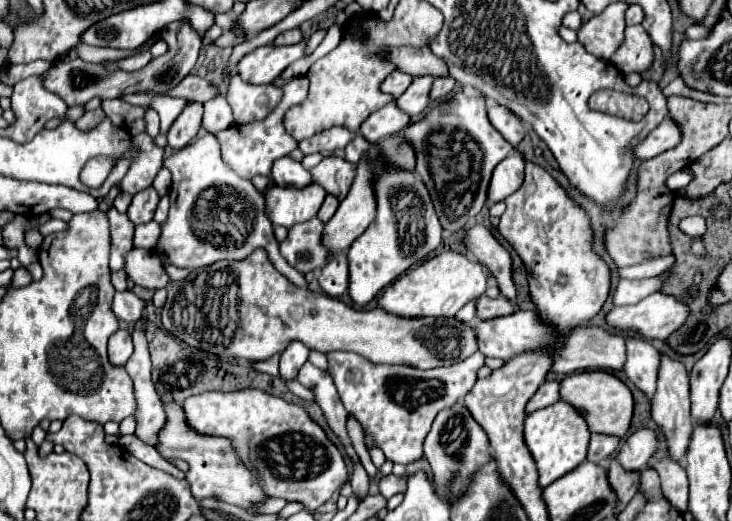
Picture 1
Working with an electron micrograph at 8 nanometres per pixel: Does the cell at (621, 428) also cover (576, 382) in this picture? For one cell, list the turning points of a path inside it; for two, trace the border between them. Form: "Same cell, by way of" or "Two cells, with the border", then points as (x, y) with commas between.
Same cell, by way of (596, 410)

